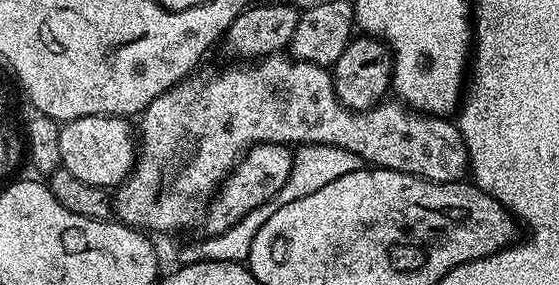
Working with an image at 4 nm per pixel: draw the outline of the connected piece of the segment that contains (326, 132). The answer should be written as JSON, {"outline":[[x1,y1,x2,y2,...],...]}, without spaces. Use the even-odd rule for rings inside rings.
{"outline":[[283,52,268,54,258,60,248,61,246,64,231,64,224,70,219,70,216,74,199,74,192,73,183,79,173,88,161,92,143,110,143,113,137,118,137,153,135,155,135,166,128,174,127,179,120,182,113,194,113,214,118,221,124,226,134,226,136,230,152,232,156,230,159,234,167,234,170,230,183,230,186,226,191,226,204,217,207,205,211,203,218,190,220,180,231,173,235,163,251,149,252,146,260,146,262,142,281,142,284,144,317,144,317,145,335,145,349,152,356,153,363,158,364,163,370,164,375,168,384,170,396,170,412,174,418,178,424,178,430,182,458,182,468,173,469,163,467,161,467,149,465,140,461,136,458,125,454,121,448,120,443,116,425,114,417,110,408,108,404,103,398,100,384,100,372,110,351,110,348,106,343,106,339,102,339,97,335,91,335,80,332,71,326,66,318,66,312,62,301,62,298,58,292,58]]}

